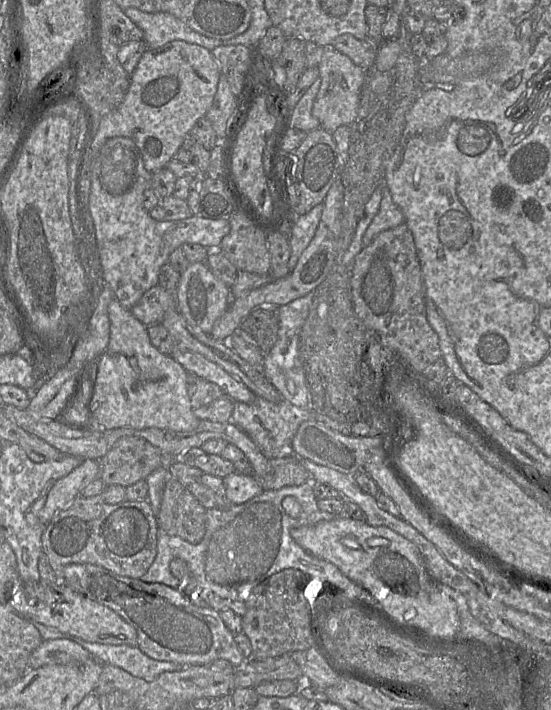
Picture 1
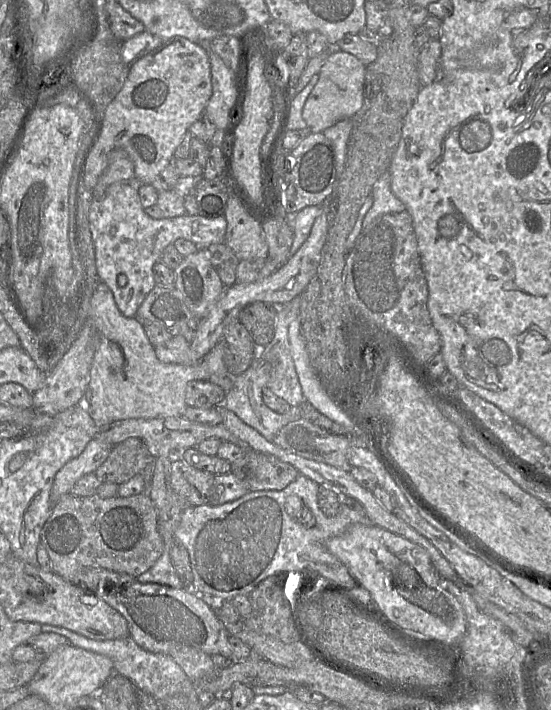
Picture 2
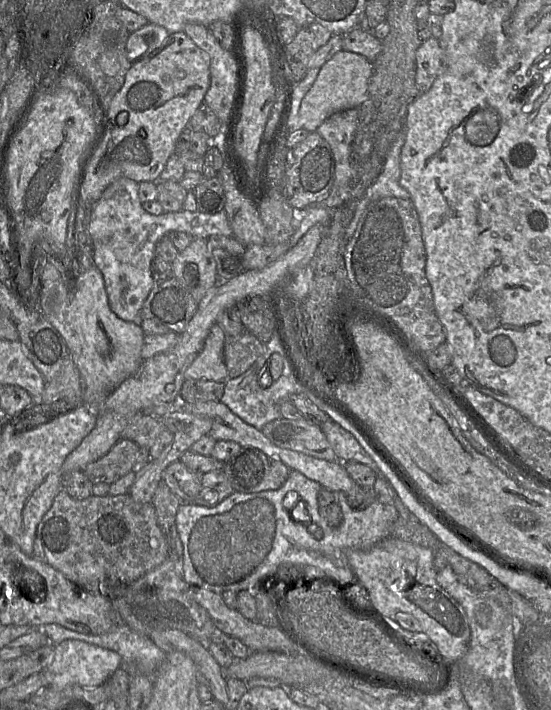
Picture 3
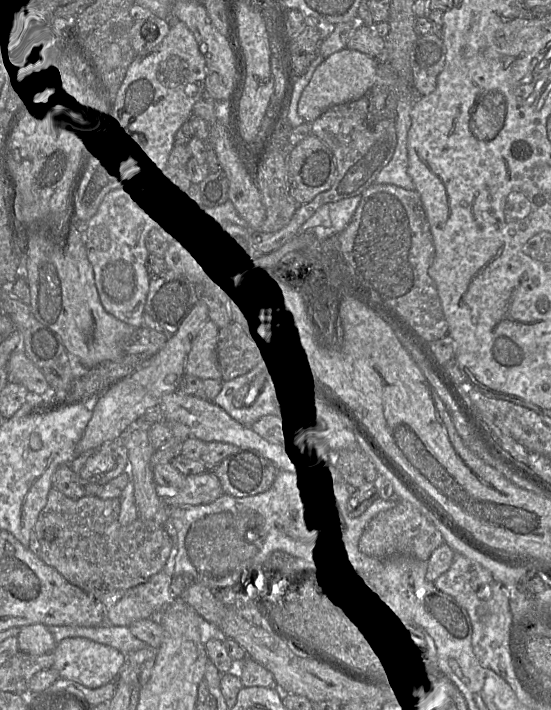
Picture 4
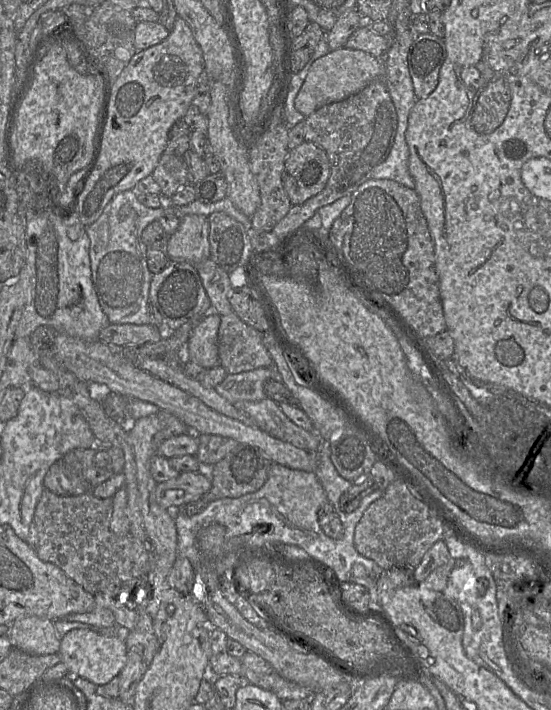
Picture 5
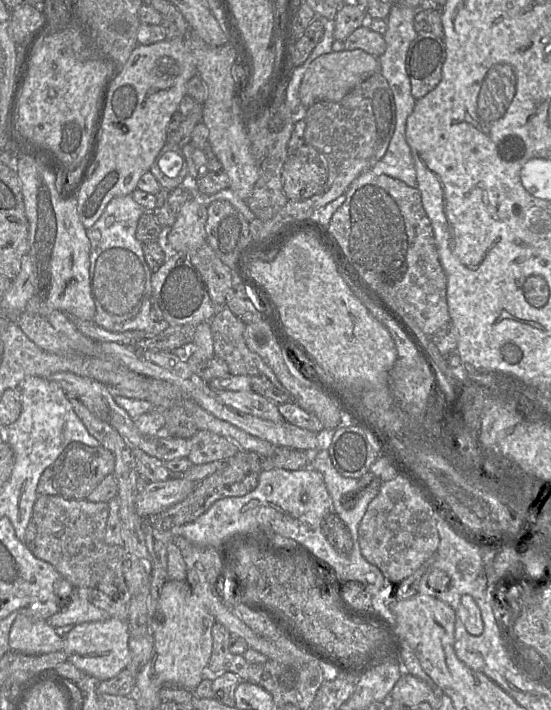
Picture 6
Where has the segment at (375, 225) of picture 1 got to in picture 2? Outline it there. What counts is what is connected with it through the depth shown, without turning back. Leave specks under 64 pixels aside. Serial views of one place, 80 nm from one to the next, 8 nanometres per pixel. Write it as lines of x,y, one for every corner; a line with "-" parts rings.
389,170
385,171
376,181
371,195
373,197
373,205
364,218
368,225
378,216
400,213
406,210
404,204
391,190
391,174

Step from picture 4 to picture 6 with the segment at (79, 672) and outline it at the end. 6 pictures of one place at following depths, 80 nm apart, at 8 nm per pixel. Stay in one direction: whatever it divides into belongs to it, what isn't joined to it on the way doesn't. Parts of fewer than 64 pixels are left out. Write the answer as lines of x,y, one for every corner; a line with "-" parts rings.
109,618
105,621
94,621
76,624
64,638
63,651
76,668
86,675
99,680
115,677
126,668
131,659
129,649
128,621

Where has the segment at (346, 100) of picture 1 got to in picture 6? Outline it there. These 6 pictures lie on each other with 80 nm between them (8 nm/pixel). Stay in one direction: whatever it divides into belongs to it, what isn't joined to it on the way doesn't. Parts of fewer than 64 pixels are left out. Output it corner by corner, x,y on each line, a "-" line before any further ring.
360,49
323,54
310,64
304,74
299,89
300,101
306,108
321,101
339,102
356,86
378,71
379,59

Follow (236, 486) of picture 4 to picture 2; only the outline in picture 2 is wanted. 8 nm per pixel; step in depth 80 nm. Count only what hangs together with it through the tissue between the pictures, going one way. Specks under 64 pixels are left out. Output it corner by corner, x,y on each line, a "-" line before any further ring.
245,449
244,455
231,463
232,473
250,491
282,490
300,474
273,455

